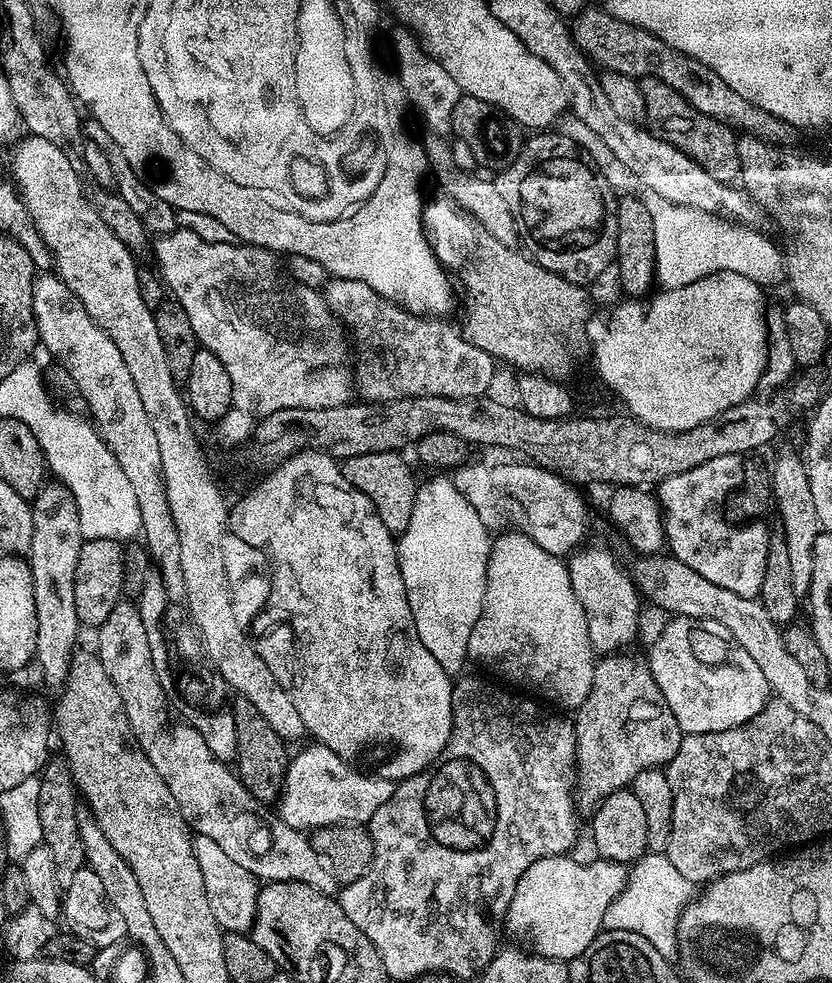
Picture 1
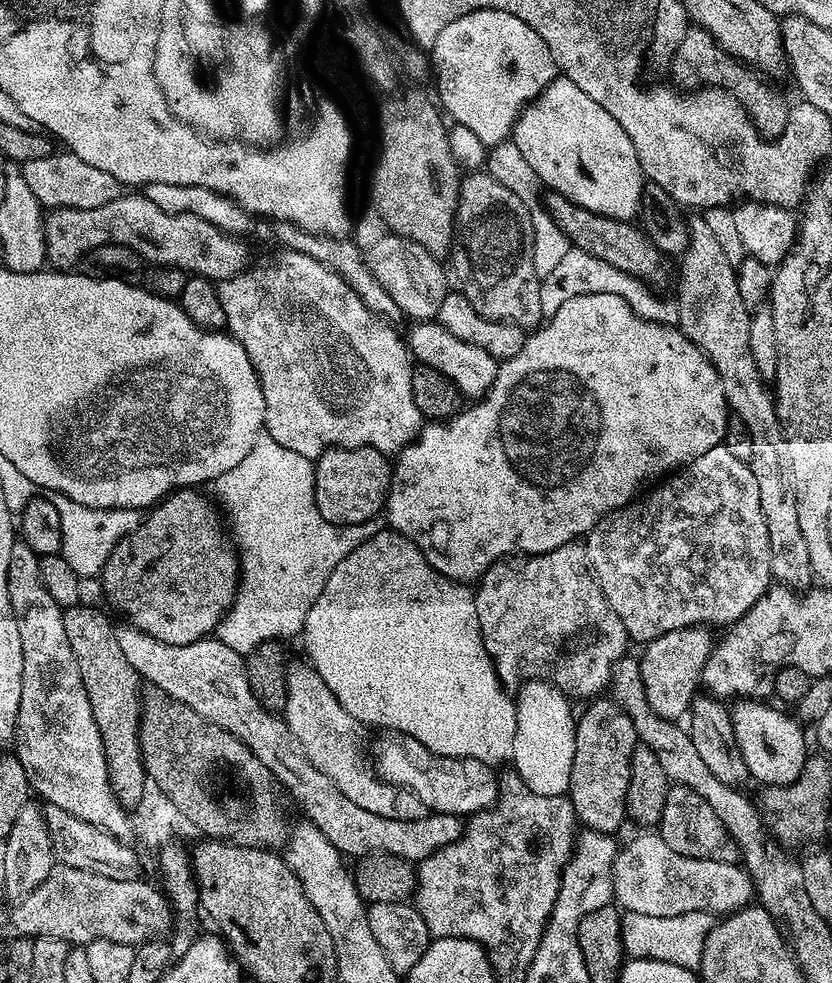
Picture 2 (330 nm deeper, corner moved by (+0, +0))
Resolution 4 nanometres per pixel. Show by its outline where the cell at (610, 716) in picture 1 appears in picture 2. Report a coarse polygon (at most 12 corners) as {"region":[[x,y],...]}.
{"region":[[679,628],[638,656],[646,702],[667,720],[689,711],[714,647]]}

